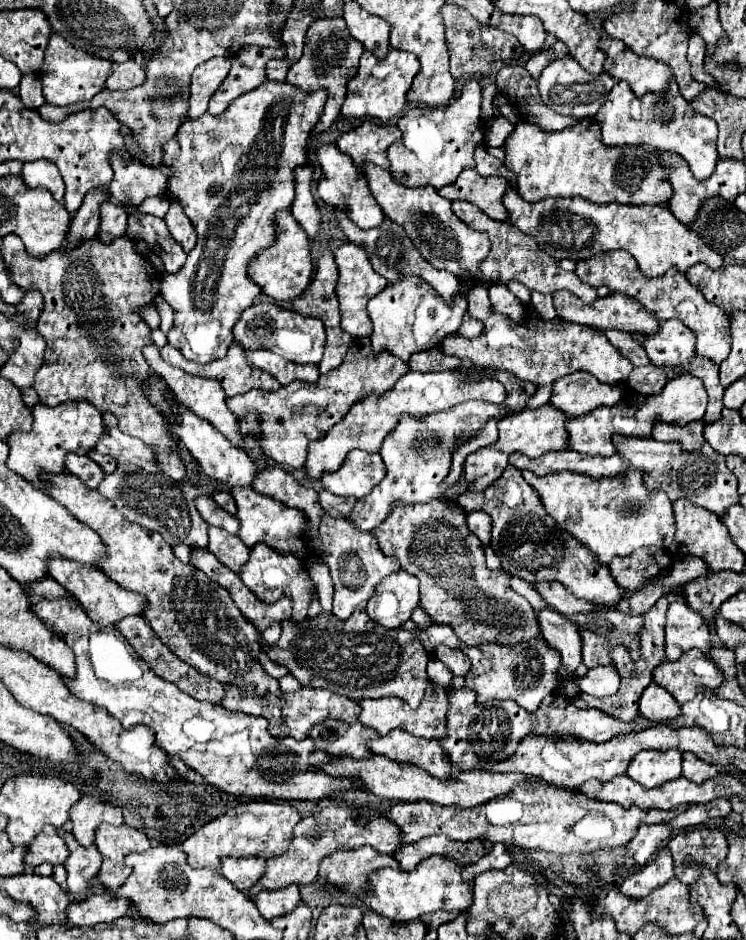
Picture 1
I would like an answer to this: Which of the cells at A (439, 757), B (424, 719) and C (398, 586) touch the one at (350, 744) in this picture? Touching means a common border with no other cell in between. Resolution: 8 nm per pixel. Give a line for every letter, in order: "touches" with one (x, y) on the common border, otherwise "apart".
A: touches (368, 746)
B: touches (369, 726)
C: apart

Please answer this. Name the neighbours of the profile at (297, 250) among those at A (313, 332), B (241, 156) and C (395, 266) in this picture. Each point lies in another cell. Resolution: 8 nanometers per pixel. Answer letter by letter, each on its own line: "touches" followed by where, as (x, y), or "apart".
A: touches (274, 301)
B: touches (265, 249)
C: apart

